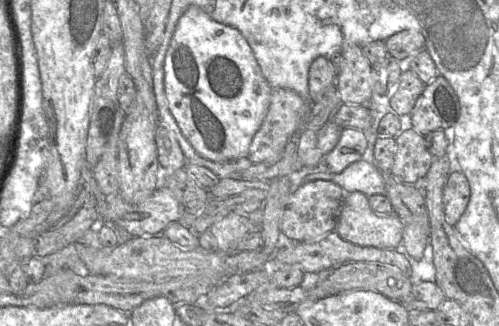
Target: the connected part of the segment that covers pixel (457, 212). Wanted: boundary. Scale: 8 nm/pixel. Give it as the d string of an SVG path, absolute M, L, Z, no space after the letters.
M453 168L443 189L443 208L449 225L455 226L469 204L471 186L466 175L458 168Z

